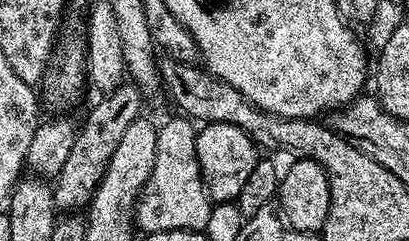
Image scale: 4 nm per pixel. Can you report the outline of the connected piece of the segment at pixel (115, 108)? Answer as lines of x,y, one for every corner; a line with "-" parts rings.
132,82
121,84
115,91
106,92
100,98
102,100
86,114
85,121
76,129
77,137
71,146
71,154
67,154
67,162
63,162
55,177
53,196
58,209
73,212
79,210
79,207
88,207
98,182
111,162
111,154
115,154
115,146
119,146
127,126
131,126
131,122
135,122
142,115
143,97

